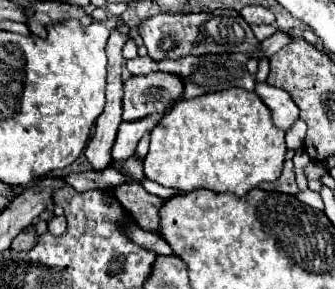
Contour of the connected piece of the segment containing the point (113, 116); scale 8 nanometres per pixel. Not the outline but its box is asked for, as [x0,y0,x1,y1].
[85,28,129,172]

